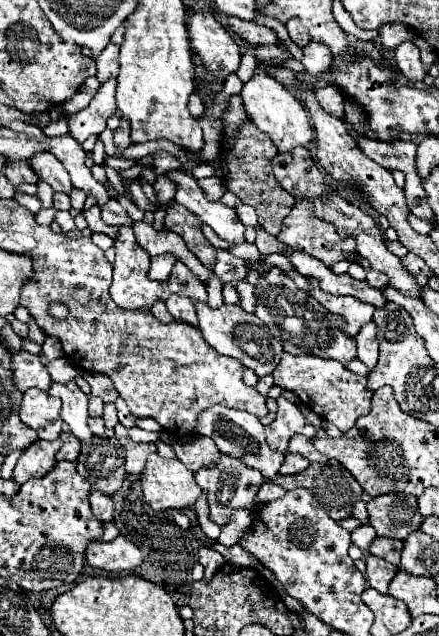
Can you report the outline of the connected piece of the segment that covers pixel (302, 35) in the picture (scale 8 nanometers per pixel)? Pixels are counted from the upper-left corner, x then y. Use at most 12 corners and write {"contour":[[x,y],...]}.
{"contour":[[290,19],[286,29],[298,47],[308,45],[310,35],[298,19]]}

